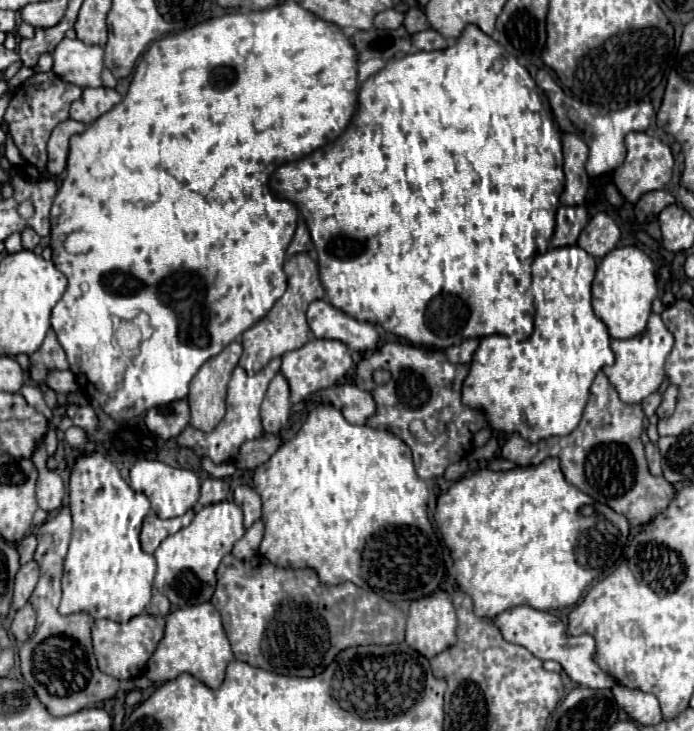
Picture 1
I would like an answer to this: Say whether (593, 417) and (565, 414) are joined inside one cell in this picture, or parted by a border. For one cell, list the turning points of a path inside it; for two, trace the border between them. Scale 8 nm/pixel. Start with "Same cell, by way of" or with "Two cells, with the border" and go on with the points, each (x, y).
Two cells, with the border (538, 443), (552, 436), (567, 436), (579, 426), (586, 402), (590, 397), (590, 388), (595, 378)

